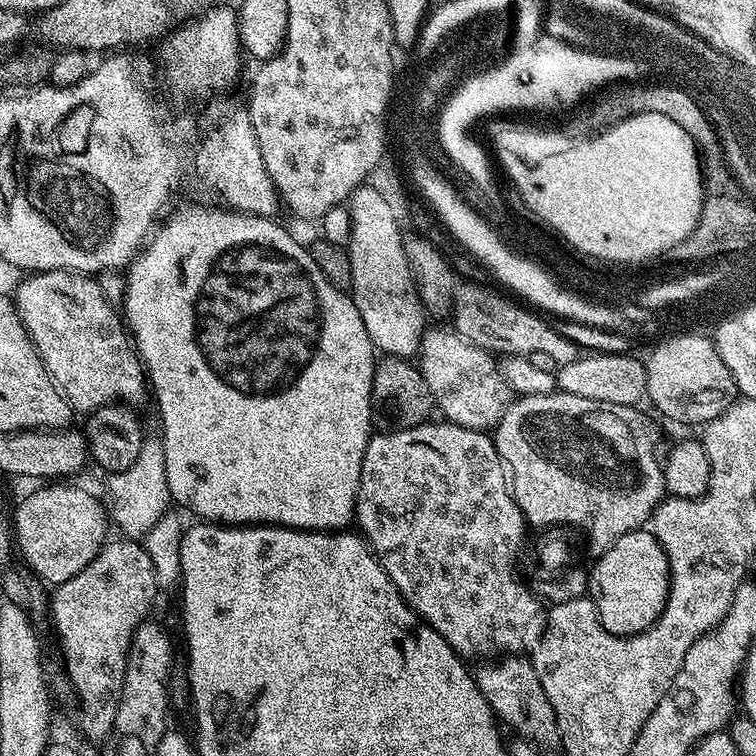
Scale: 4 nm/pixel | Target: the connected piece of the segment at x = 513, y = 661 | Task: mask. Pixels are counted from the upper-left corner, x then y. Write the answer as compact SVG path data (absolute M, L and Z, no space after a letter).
M504 654L481 664L484 665L474 672L476 685L496 713L497 721L504 726L509 724L519 739L529 740L541 749L559 749L558 718L554 706L550 706L550 698L546 698L546 690L542 690L542 682L538 682L538 670L534 670L531 659L524 654Z

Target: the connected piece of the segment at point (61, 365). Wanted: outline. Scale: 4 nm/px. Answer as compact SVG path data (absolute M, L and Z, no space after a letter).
M54 270L53 272L37 272L21 279L14 291L16 313L40 360L48 377L56 383L61 394L77 413L87 414L103 404L123 402L129 406L139 405L139 400L146 396L146 373L140 358L136 354L130 333L122 319L121 313L114 309L113 301L99 288L99 282L88 274Z

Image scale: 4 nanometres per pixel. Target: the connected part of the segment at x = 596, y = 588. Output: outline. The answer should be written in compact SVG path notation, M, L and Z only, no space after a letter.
M637 530L622 534L607 550L595 557L596 565L590 568L590 599L596 603L600 625L615 636L636 636L645 632L662 614L668 601L670 569L668 559L651 530Z

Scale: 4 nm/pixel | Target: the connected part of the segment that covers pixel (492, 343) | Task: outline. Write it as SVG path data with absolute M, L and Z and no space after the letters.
M461 283L452 299L450 320L453 320L455 331L464 339L480 348L487 348L496 354L504 356L526 356L534 354L550 354L557 366L566 362L574 362L578 349L560 332L555 332L543 315L535 311L519 308L512 300L483 288L480 284Z

